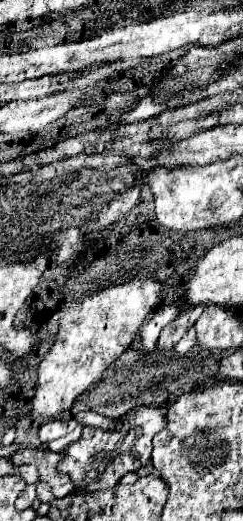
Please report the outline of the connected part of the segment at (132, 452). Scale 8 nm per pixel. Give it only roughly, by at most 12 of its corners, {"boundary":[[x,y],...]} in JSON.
{"boundary":[[135,407],[115,431],[85,427],[57,469],[79,491],[111,489],[147,465],[165,427]]}

